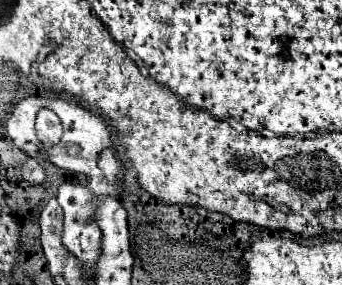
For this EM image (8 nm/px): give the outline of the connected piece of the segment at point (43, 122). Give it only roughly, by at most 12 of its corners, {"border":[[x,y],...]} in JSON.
{"border":[[53,111],[37,113],[37,137],[44,145],[39,158],[59,143],[61,121]]}

